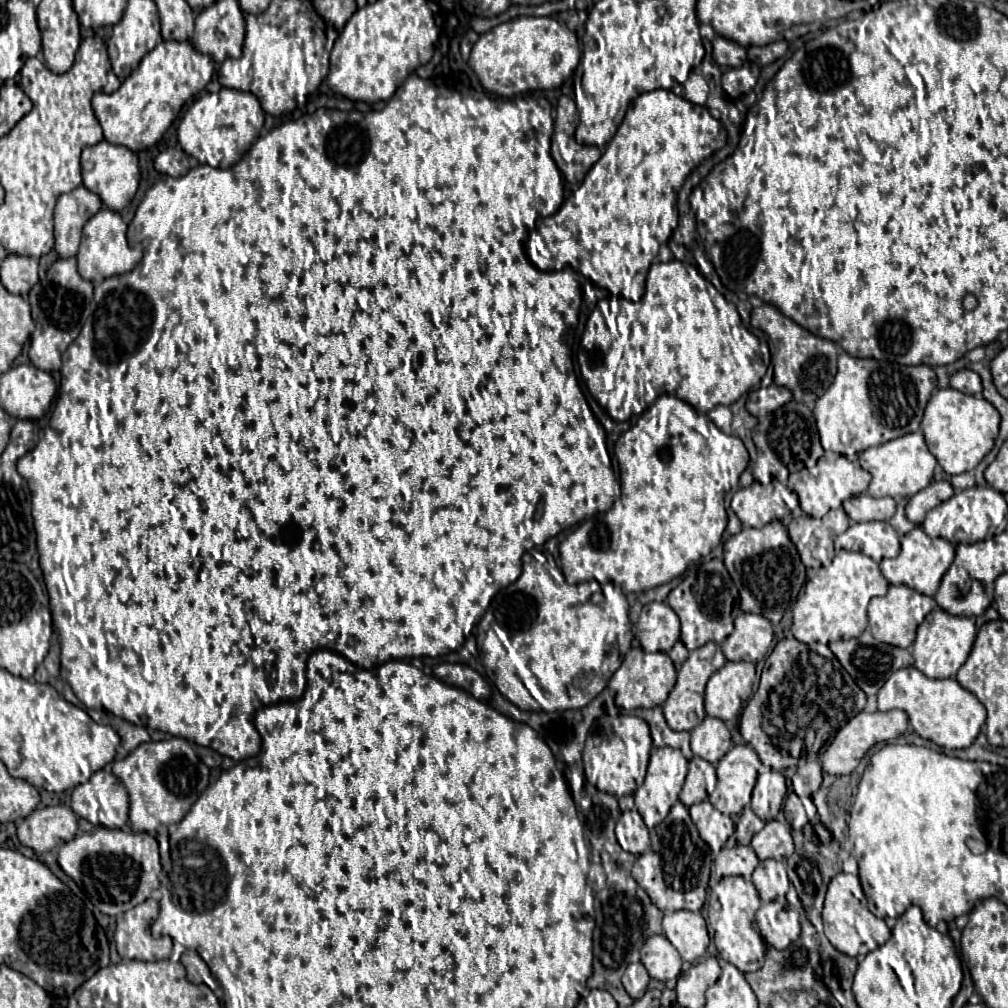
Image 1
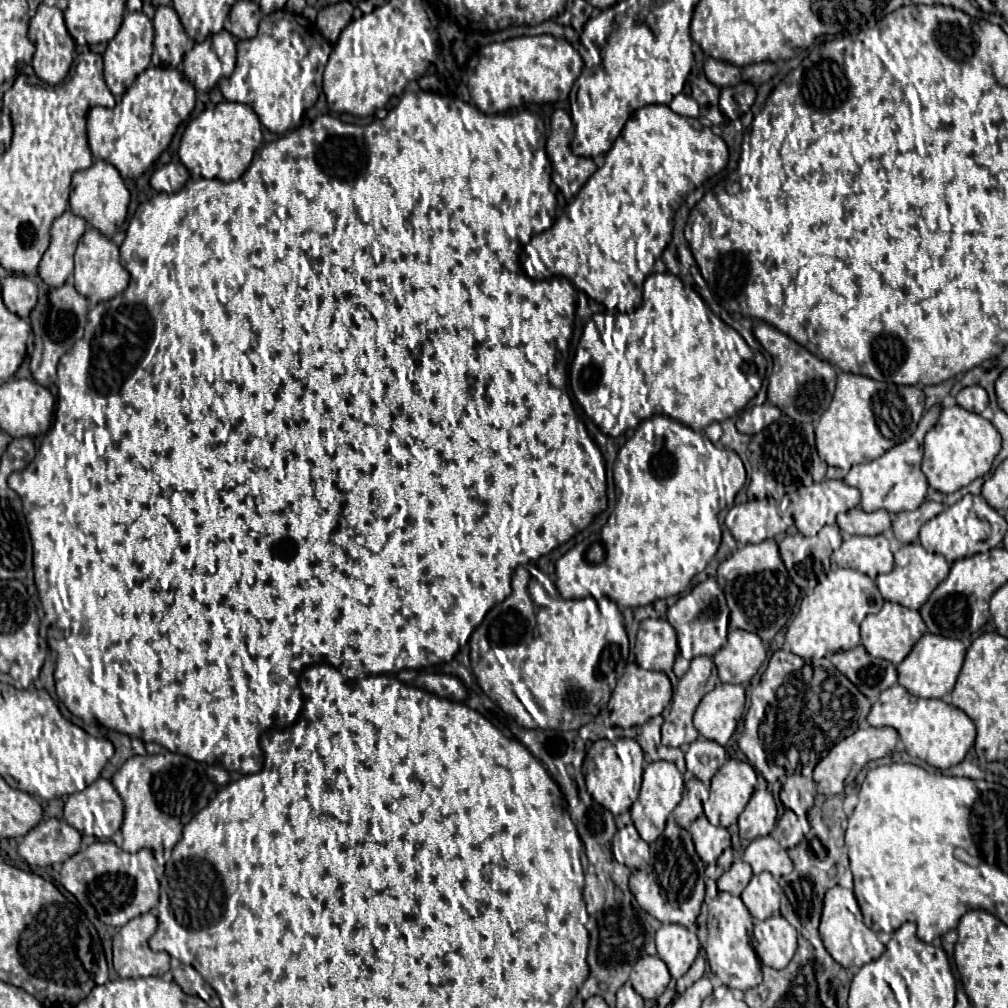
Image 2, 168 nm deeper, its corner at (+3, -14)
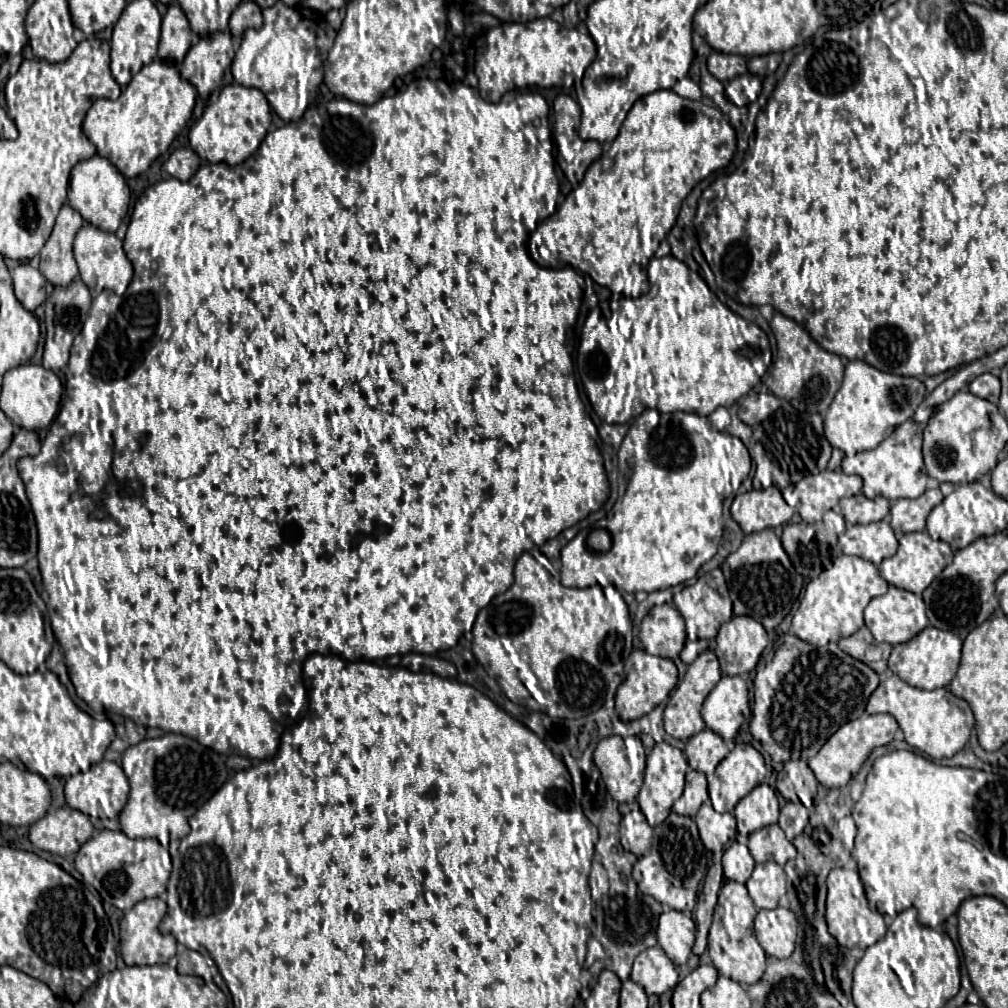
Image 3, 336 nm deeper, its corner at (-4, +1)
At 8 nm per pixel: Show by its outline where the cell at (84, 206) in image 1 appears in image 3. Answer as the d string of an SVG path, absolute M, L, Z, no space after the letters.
M70 205L60 209L54 231L40 251L40 271L52 285L68 285L78 277L78 265L72 255L72 241L82 223L82 215Z

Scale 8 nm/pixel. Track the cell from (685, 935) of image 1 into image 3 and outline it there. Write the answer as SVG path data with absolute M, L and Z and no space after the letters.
M666 909L658 921L658 945L666 951L674 965L684 965L692 955L696 925L690 913Z

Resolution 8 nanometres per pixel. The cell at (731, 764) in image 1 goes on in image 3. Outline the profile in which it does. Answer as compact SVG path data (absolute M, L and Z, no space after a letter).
M738 743L708 781L712 806L719 813L732 813L736 803L760 785L766 774L764 757L752 745Z

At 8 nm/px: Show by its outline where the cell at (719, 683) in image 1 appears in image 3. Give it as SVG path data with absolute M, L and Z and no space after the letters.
M724 675L710 691L702 705L706 727L732 743L744 719L750 717L750 697L746 679L740 675Z

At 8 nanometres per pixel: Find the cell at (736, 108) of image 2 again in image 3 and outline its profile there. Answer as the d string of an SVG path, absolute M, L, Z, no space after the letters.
M752 74L738 76L728 81L725 86L726 96L738 107L744 107L755 102L761 91L762 80Z

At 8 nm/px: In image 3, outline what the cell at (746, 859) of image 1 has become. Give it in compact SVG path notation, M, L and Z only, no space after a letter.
M734 843L732 847L728 847L724 851L722 865L724 865L724 877L726 879L746 883L748 877L752 875L752 869L754 869L756 863L754 863L754 857L750 855L746 845Z

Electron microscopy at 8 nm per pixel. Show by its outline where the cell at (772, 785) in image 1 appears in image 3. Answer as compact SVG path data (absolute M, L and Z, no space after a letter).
M768 783L756 785L734 809L738 819L738 833L754 833L760 827L778 821L778 797Z

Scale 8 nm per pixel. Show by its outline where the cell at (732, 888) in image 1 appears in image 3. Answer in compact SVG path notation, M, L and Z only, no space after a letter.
M726 881L718 893L718 905L714 909L714 921L708 935L708 955L714 967L722 975L746 985L758 981L766 969L766 953L754 937L756 913L758 909L750 899L746 885L736 881Z

